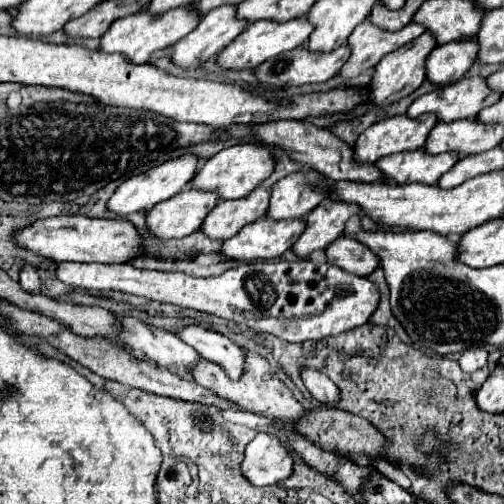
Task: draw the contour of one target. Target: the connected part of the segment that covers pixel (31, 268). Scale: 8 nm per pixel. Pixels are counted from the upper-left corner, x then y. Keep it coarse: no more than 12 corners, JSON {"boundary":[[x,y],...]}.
{"boundary":[[25,264],[19,284],[27,292],[39,292],[41,280],[35,264]]}

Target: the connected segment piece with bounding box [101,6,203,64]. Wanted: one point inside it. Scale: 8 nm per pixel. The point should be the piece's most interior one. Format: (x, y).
(139, 35)

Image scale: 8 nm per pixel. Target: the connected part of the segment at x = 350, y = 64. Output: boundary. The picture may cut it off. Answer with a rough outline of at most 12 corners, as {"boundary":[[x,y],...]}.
{"boundary":[[363,20],[349,36],[341,76],[377,66],[423,32],[417,22],[385,32]]}

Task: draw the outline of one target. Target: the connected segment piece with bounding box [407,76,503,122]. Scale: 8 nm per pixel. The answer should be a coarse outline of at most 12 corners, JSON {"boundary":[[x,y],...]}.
{"boundary":[[481,76],[461,78],[417,98],[407,114],[441,122],[473,118],[503,94]]}

